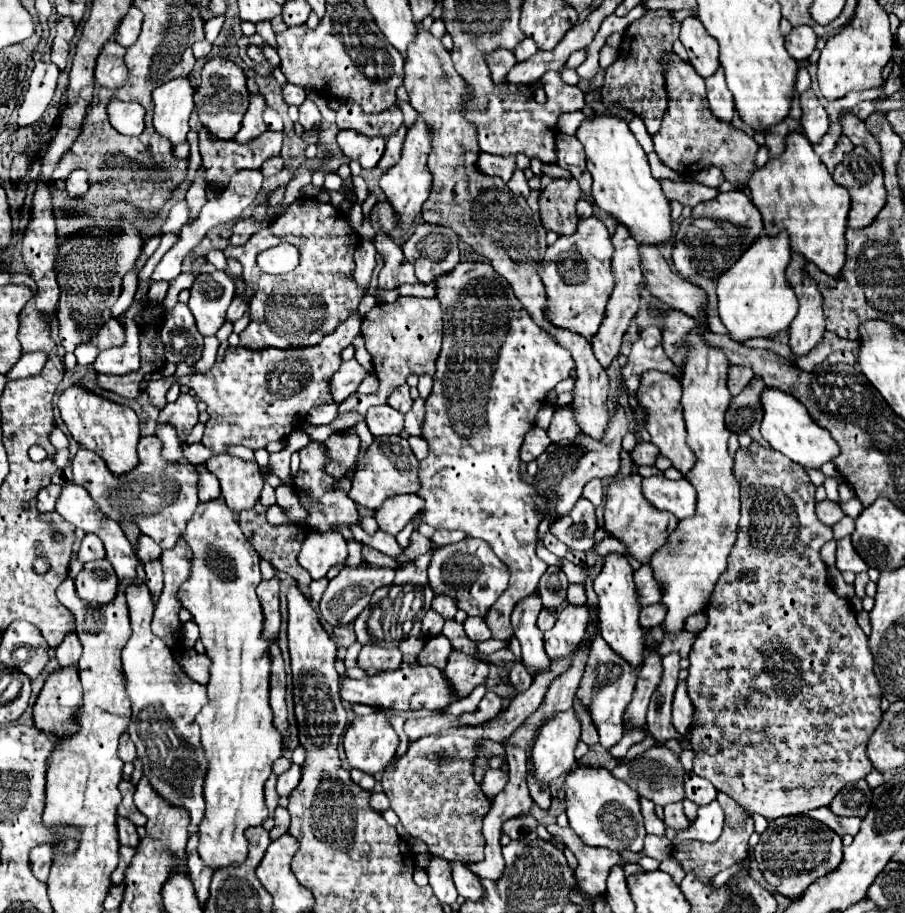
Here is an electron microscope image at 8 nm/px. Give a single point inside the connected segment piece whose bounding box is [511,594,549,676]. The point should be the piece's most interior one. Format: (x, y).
(524, 618)

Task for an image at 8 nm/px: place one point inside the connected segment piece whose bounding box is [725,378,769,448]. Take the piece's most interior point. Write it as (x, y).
(744, 415)

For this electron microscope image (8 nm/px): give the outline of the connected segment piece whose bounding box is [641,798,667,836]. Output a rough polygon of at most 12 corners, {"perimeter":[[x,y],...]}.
{"perimeter":[[641,798],[647,834],[665,836],[667,826],[655,816],[653,802]]}

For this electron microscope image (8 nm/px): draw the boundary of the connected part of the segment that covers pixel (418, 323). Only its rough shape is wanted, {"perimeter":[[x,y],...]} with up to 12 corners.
{"perimeter":[[400,296],[363,316],[379,378],[339,414],[383,404],[409,374],[434,376],[437,298]]}

